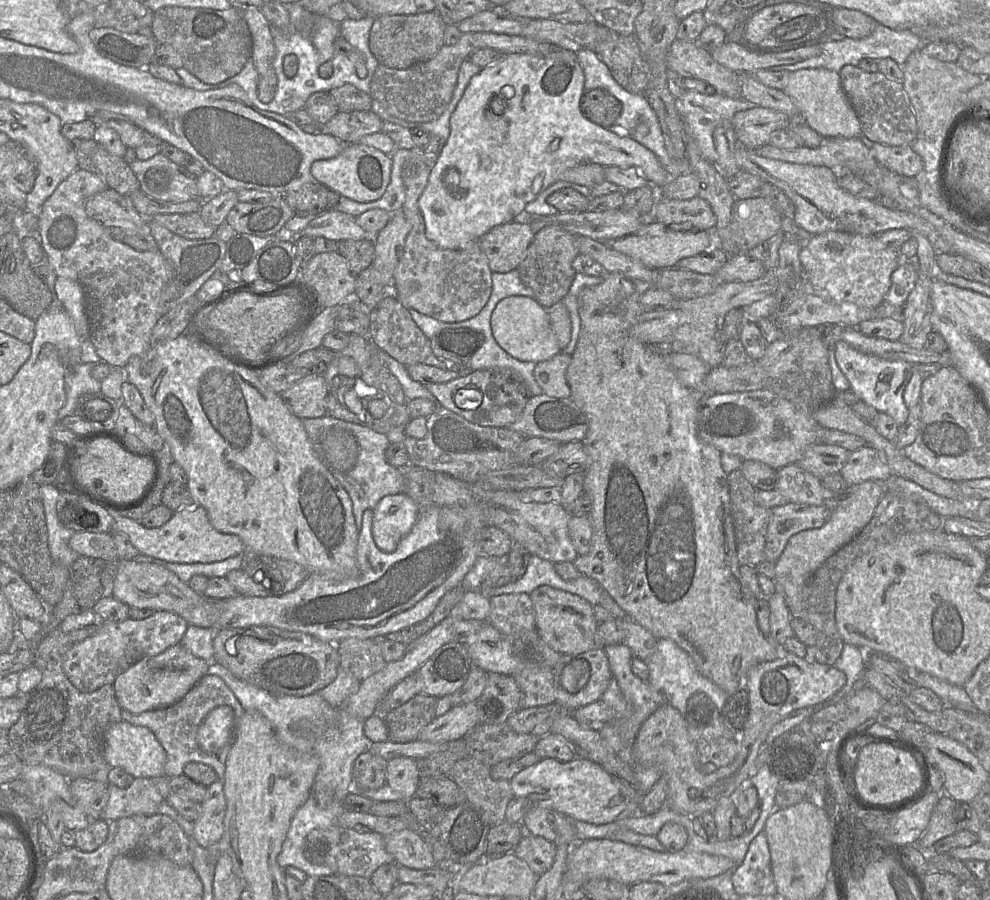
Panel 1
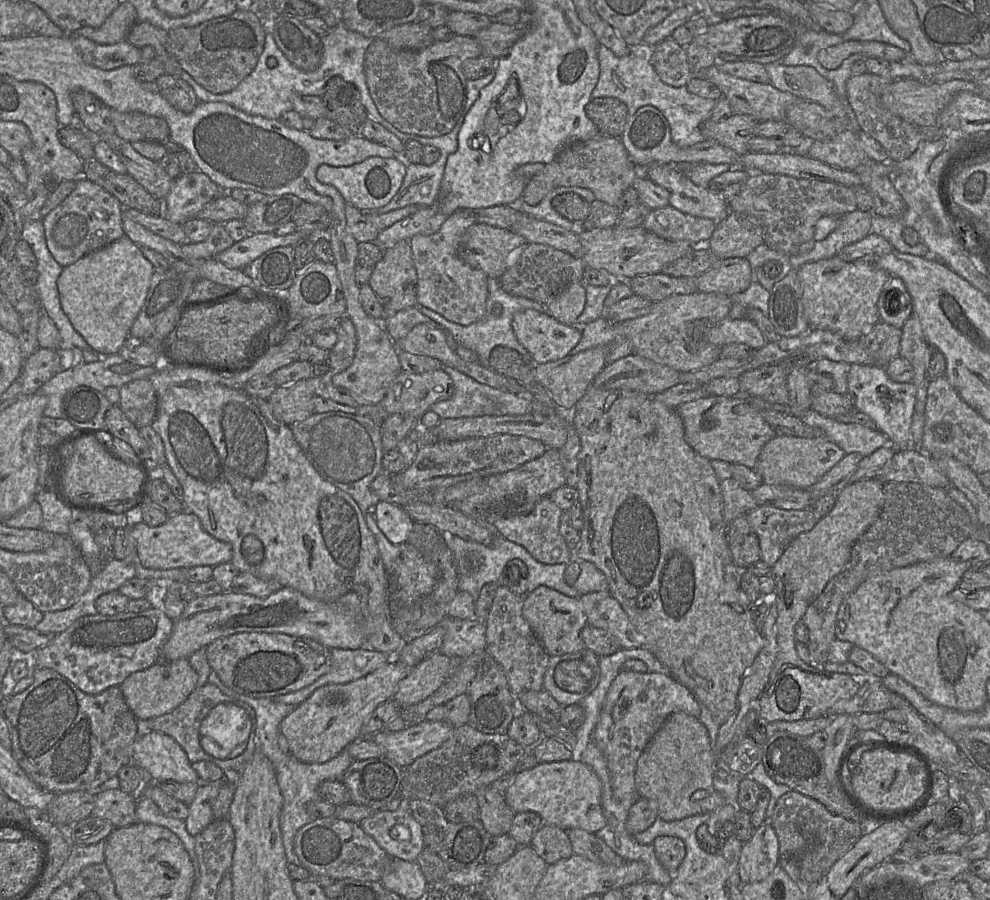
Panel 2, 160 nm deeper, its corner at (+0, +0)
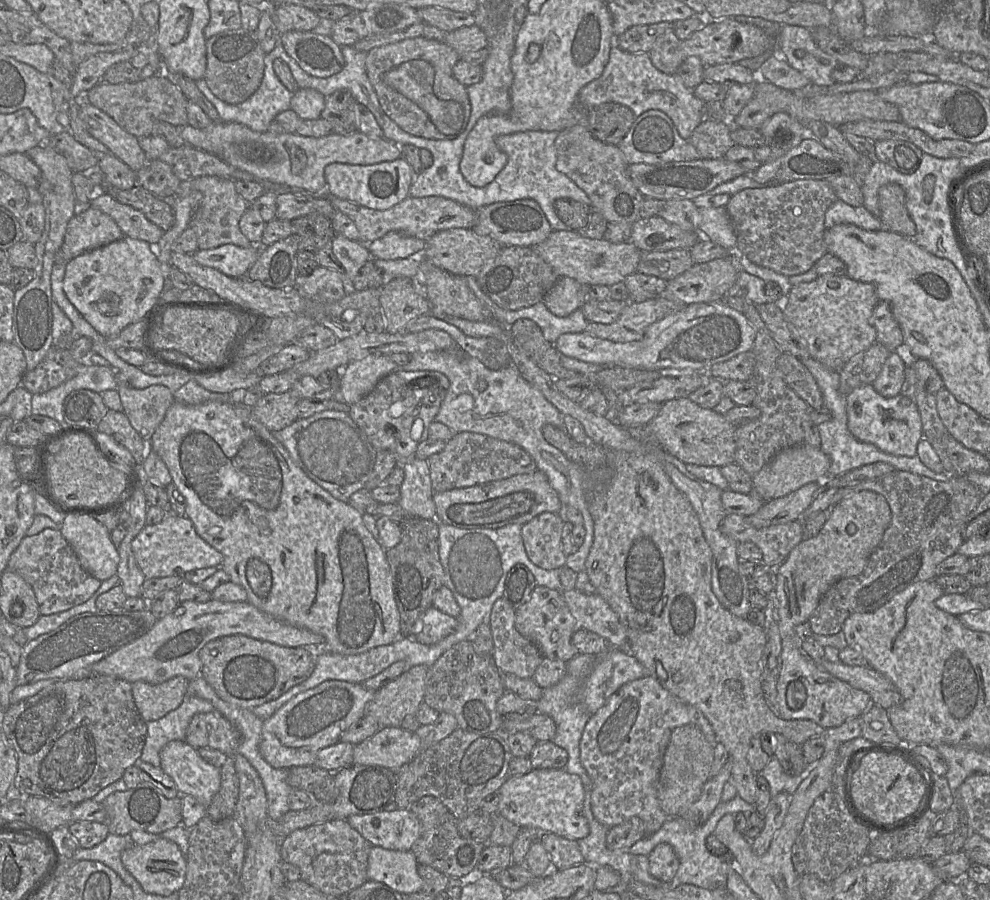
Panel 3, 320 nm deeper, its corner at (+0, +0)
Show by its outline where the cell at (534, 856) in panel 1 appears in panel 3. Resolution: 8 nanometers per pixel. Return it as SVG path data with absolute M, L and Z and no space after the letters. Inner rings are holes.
M542 833L539 841L547 851L551 869L565 870L584 862L579 844L553 833Z

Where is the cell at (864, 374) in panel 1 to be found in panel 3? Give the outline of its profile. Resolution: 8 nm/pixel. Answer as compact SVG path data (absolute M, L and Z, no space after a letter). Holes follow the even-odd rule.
M869 384L854 389L846 397L846 409L848 429L858 440L873 444L891 455L917 455L917 445L923 438L922 423L916 403L907 395L900 393L885 398Z

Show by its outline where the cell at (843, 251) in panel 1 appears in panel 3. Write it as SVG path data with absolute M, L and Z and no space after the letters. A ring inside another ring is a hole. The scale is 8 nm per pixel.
M821 275L811 282L792 286L783 301L783 313L787 322L802 339L802 344L807 348L810 357L830 369L841 371L854 355L877 342L872 314L878 303L876 288L871 283L853 280L847 275Z

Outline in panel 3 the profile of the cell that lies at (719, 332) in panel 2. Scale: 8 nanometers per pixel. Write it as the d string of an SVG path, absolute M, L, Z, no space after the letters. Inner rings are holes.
M715 301L692 303L664 317L651 324L639 341L613 342L583 331L560 335L554 347L560 354L600 366L646 371L660 371L667 368L690 369L698 373L709 373L713 365L750 351L755 338L755 329L743 313L732 309L725 301Z

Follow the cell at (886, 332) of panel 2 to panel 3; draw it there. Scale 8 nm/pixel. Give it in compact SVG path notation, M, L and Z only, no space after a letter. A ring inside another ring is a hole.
M875 342L868 349L854 355L840 371L839 390L848 396L854 389L872 384L891 352Z

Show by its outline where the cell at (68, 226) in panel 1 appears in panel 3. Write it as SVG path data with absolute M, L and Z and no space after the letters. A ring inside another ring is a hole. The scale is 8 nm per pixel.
M90 204L79 206L77 213L67 225L58 258L69 261L123 236L122 231L109 215Z

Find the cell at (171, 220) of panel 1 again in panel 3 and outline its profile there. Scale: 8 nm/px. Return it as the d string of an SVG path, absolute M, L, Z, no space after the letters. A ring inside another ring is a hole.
M98 191L89 204L109 215L124 236L155 246L164 234L164 231L152 223L142 212L118 202L103 191Z

